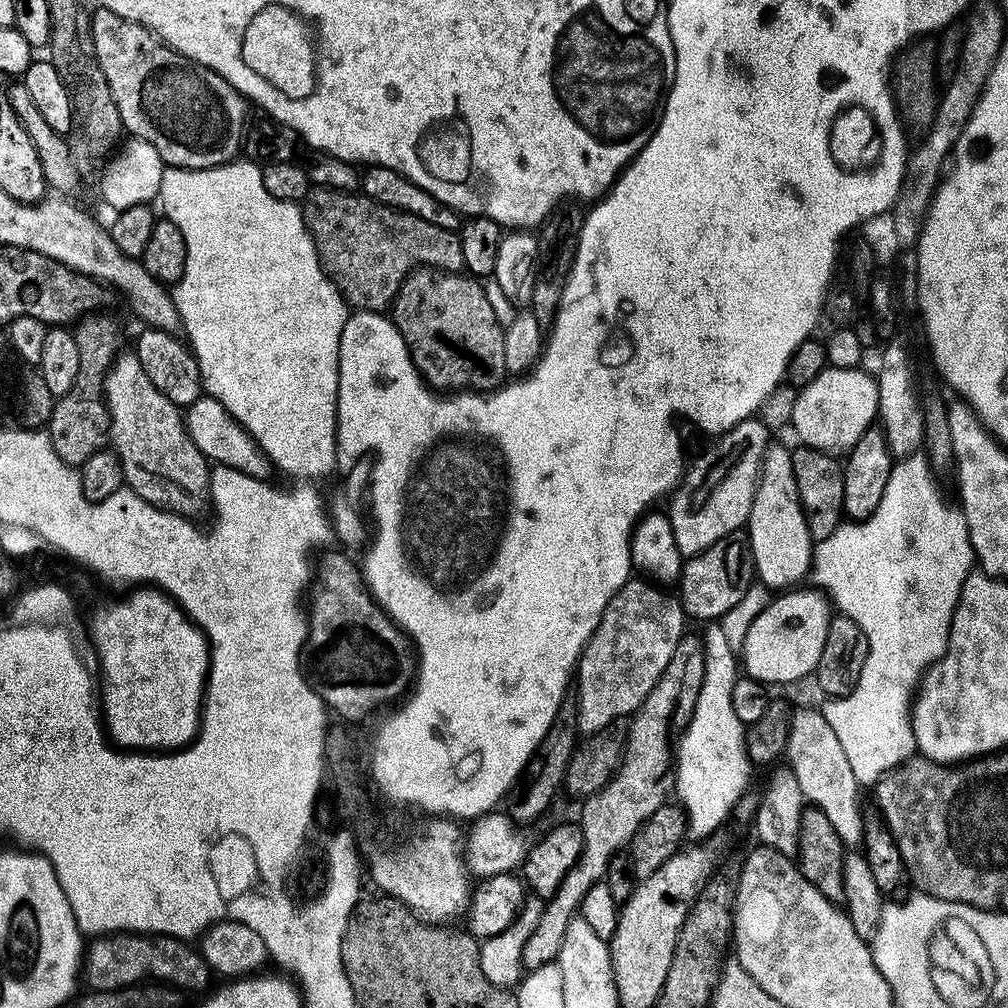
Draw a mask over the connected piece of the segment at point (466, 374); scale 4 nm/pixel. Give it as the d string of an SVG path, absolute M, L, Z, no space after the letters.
M421 266L409 272L401 282L396 299L390 305L390 319L396 325L398 334L402 334L402 342L406 342L414 366L429 388L444 394L488 394L505 383L505 325L494 318L494 310L490 307L486 290L479 279L468 274L441 272Z

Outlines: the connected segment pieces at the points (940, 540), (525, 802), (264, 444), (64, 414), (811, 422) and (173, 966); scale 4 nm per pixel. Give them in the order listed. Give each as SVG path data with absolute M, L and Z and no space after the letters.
M913 454L897 459L892 465L892 477L886 482L882 502L878 502L878 510L865 520L841 523L830 538L815 541L812 549L811 583L827 593L831 603L860 627L868 643L866 662L854 690L845 696L825 699L822 705L826 722L838 736L846 752L846 762L850 762L850 770L854 770L854 778L860 786L875 785L889 770L897 768L917 751L910 705L921 676L946 650L960 588L974 568L964 513L944 501L932 475L934 469L927 455Z
M565 695L560 708L556 711L556 717L552 728L544 739L536 747L536 754L528 761L527 768L520 773L520 779L506 797L506 812L513 821L536 820L552 804L556 796L556 787L565 783L568 774L568 764L572 761L572 754L575 751L578 739L578 728L576 722L576 698L575 695Z
M243 158L233 159L231 162L222 165L216 165L210 169L184 169L165 167L162 174L162 186L158 197L158 204L164 207L163 215L170 222L174 222L174 226L178 226L178 230L184 239L184 273L180 276L180 281L174 286L174 299L176 309L180 315L180 323L182 325L183 335L186 337L187 343L190 345L192 352L196 356L196 361L200 367L200 378L202 388L211 399L217 400L232 417L239 422L249 434L259 448L264 449L265 456L273 465L276 464L288 476L293 476L296 480L320 480L323 476L328 476L334 472L336 468L336 403L338 402L338 378L340 377L340 335L344 329L344 324L350 315L349 309L346 307L346 301L340 295L340 291L336 289L336 285L328 279L328 275L324 272L324 267L320 264L320 259L316 253L316 247L312 241L312 236L308 232L308 227L304 225L304 214L299 203L291 204L285 200L274 198L274 194L270 194L270 190L266 190L266 186L262 186L262 174L260 173L261 165L253 162L251 159Z
M88 314L75 325L74 335L80 351L80 373L76 386L53 403L52 417L46 431L54 446L54 454L64 464L79 466L90 458L90 454L101 451L108 438L108 406L98 398L104 387L104 376L112 367L113 360L121 351L120 328L108 314Z
M829 366L814 382L797 391L790 428L800 435L801 445L829 454L844 454L856 445L865 430L873 427L880 410L878 386L871 375L860 371L859 367Z
M117 932L93 939L87 945L82 957L82 976L83 979L88 979L89 989L98 992L124 990L141 982L163 982L177 989L204 987L207 989L210 969L203 956L191 943L178 940L174 936Z

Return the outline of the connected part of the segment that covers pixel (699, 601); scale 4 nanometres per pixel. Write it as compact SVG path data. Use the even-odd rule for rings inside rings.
M733 534L711 544L697 556L683 561L678 581L678 599L687 615L703 622L716 622L742 601L754 583L754 565L748 541L743 535Z

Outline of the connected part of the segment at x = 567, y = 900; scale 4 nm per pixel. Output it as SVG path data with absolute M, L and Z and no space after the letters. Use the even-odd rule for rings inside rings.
M684 635L678 642L678 646L674 646L674 658L670 658L666 670L662 670L662 678L658 678L654 690L646 694L638 711L631 717L632 725L627 725L626 747L620 769L605 788L583 801L584 809L580 812L578 823L580 829L584 831L584 852L580 855L580 861L570 870L570 874L562 878L562 886L553 894L552 899L544 904L542 918L538 926L534 926L534 934L530 934L526 947L522 949L522 962L528 972L551 964L559 957L562 950L562 938L566 938L566 926L570 926L570 922L577 919L582 898L586 898L586 890L590 890L590 886L601 883L605 879L607 864L617 853L623 853L631 845L634 834L642 826L642 822L646 822L646 818L650 818L654 810L669 803L674 792L674 736L672 740L672 732L679 733L687 728L694 714L694 706L698 702L698 694L702 690L702 678L705 674L703 635Z

